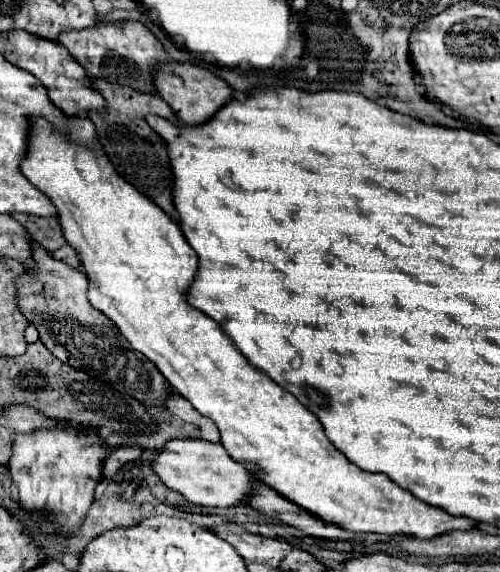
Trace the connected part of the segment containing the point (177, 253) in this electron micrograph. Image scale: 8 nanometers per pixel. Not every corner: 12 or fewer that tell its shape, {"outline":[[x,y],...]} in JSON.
{"outline":[[32,120],[90,304],[264,484],[352,532],[476,524],[352,464],[188,304],[198,254]]}

